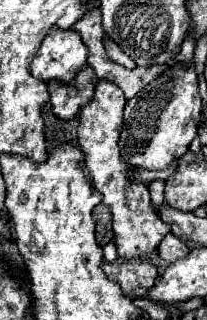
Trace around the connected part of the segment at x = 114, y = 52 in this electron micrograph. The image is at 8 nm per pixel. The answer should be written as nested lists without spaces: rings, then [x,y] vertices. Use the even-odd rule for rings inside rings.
[[[107,35],[103,37],[103,45],[105,45],[107,57],[109,57],[111,61],[115,61],[115,63],[119,63],[119,65],[127,67],[127,69],[135,69],[133,59],[129,59],[129,57],[127,57],[127,55],[121,51],[121,47],[117,47],[117,45],[115,45],[115,41],[111,41]]]

